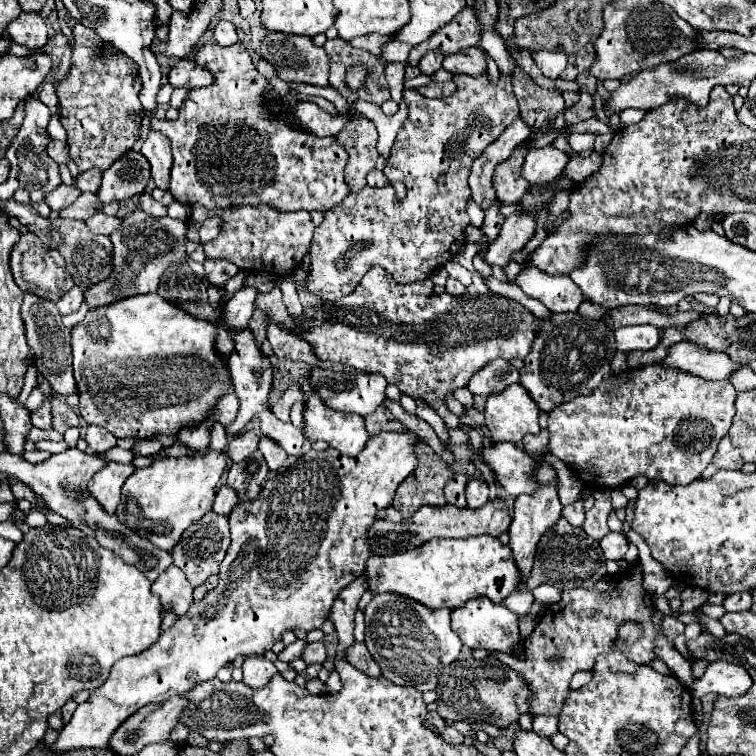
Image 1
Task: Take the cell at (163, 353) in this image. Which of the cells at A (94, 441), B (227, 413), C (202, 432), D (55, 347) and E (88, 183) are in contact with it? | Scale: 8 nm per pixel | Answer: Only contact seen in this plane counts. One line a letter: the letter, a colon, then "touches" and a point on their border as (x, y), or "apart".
A: touches (103, 427)
B: touches (218, 401)
C: touches (191, 425)
D: touches (72, 364)
E: apart

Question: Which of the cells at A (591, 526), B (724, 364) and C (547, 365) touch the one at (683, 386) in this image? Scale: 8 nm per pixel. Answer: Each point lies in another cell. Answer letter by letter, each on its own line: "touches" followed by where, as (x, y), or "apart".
A: touches (602, 487)
B: touches (693, 373)
C: touches (576, 396)

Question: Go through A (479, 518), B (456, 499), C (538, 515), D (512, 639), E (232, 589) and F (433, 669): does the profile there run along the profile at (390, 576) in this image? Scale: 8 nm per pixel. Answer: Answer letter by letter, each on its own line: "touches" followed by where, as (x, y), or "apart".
A: touches (434, 538)
B: apart
C: touches (515, 565)
D: touches (478, 597)
E: touches (364, 564)
F: touches (414, 601)

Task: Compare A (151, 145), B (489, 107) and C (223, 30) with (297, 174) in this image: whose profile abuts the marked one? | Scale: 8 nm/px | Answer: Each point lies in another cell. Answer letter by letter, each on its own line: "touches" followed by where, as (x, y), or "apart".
A: touches (170, 153)
B: touches (336, 204)
C: touches (223, 45)

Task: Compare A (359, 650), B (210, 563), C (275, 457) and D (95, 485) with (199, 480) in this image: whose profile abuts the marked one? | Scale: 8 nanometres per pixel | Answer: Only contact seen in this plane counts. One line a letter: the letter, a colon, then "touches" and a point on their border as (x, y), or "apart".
A: apart
B: touches (188, 528)
C: apart
D: touches (121, 490)

